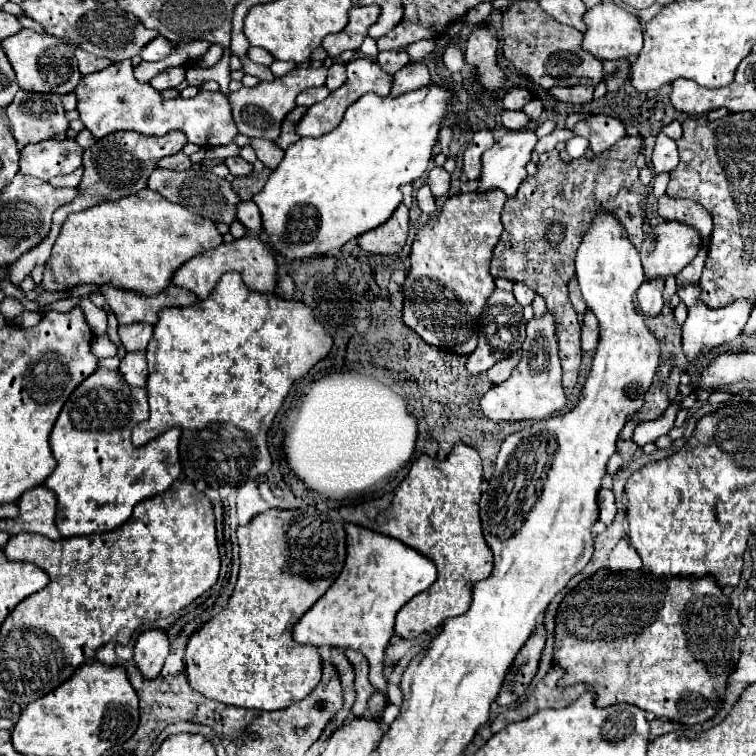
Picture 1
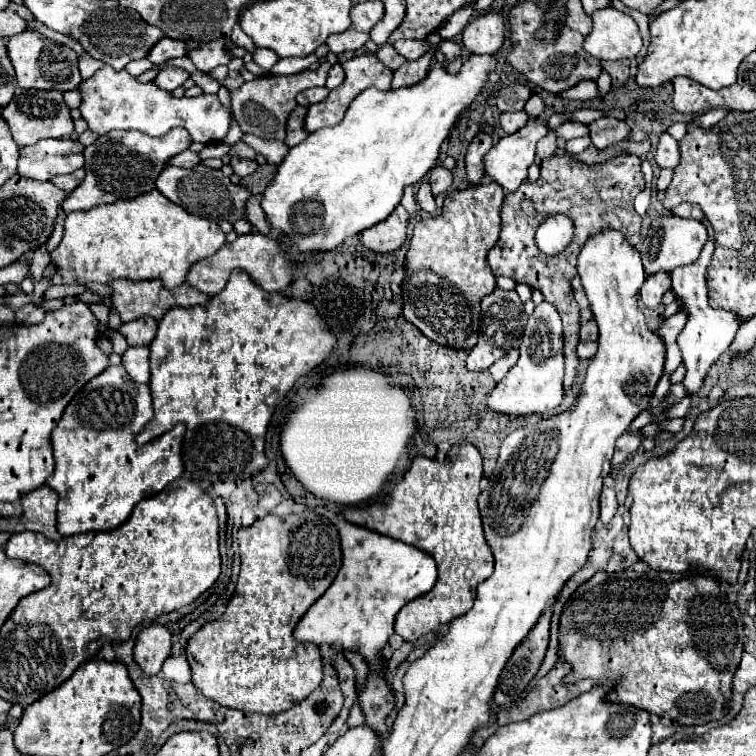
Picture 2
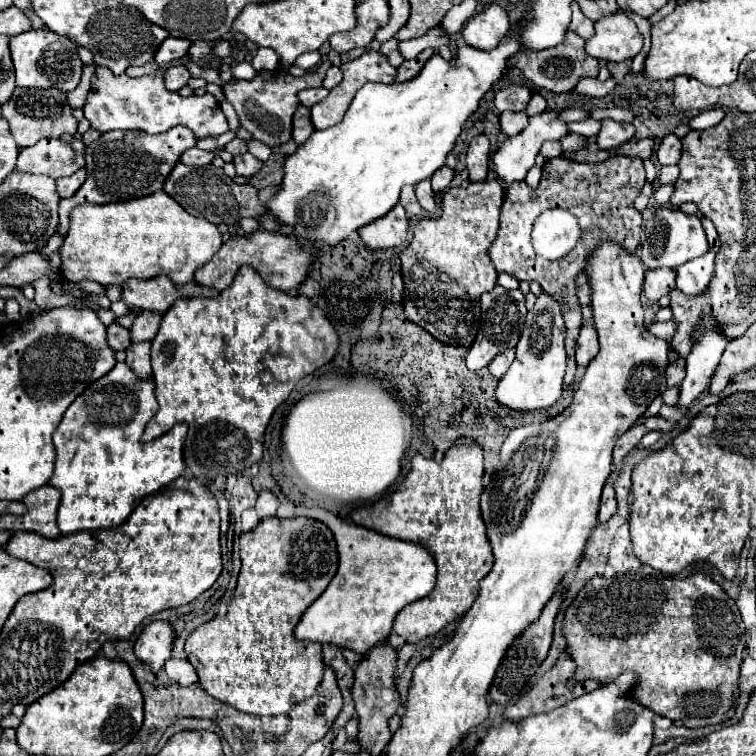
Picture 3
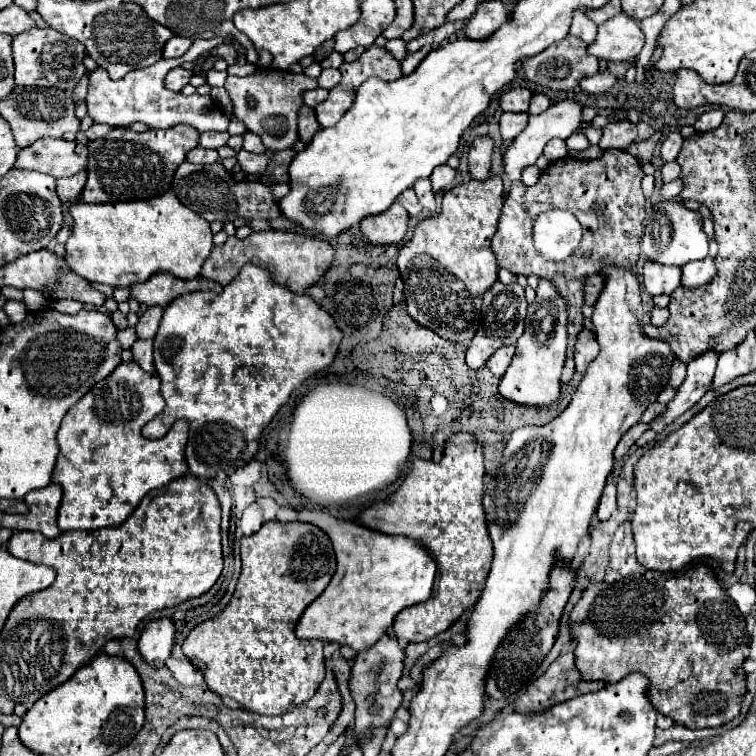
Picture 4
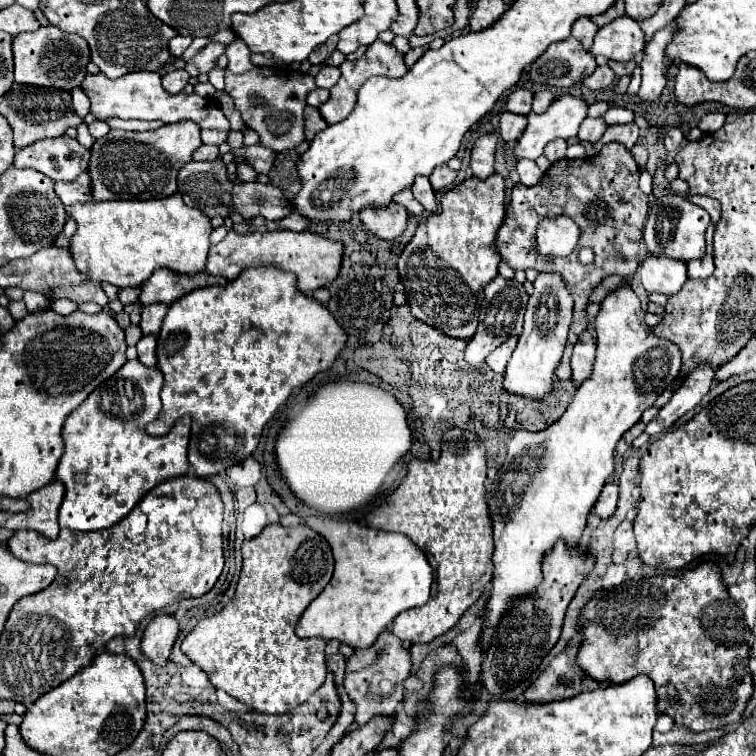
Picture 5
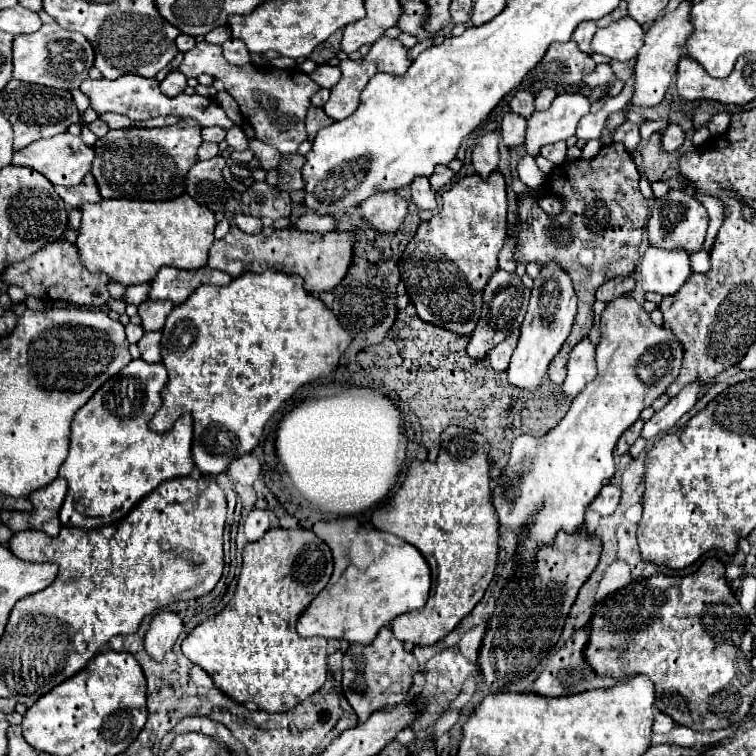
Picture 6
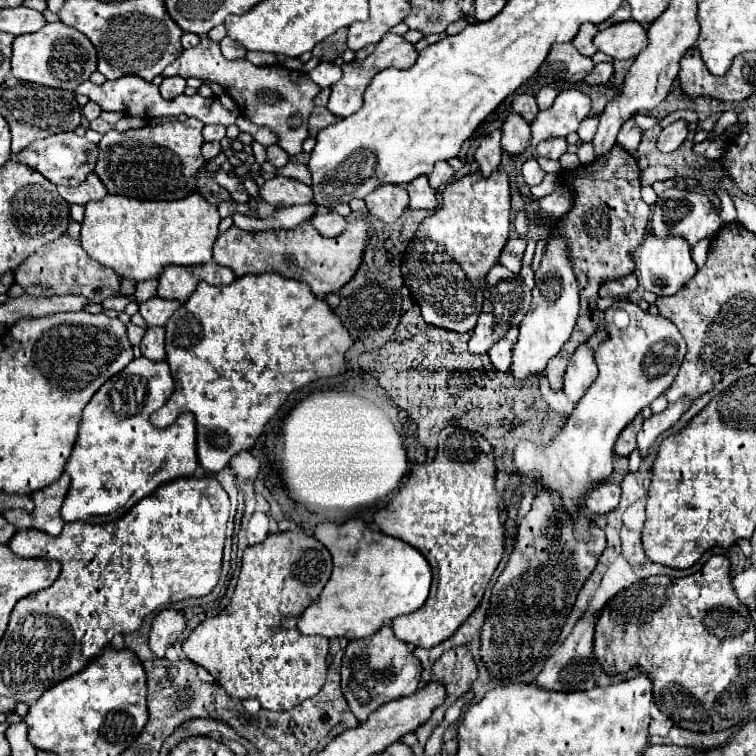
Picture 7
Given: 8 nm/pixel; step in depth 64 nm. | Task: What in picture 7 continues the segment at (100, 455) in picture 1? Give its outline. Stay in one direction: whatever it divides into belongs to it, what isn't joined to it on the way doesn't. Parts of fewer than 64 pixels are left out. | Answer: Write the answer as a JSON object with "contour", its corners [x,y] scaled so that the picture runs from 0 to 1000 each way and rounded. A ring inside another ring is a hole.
{"contour":[[[190,471],[177,474],[169,487],[132,511],[132,519],[122,524],[108,545],[106,571],[85,622],[95,632],[79,675],[85,690],[148,690],[164,683],[190,656],[198,656],[212,640],[259,624],[262,601],[257,549],[245,545],[234,553],[241,554],[241,560],[231,558],[221,566],[198,561],[198,548],[228,524],[228,513],[230,500],[222,479],[204,479]]]}

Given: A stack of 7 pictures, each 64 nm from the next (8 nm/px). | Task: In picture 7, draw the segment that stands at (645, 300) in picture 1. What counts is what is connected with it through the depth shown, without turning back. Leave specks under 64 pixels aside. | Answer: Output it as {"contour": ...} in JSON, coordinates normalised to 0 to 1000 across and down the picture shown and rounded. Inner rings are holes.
{"contour":[[[862,307],[849,317],[844,333],[841,333],[841,362],[844,373],[852,378],[852,384],[865,386],[870,392],[886,392],[894,389],[918,362],[921,362],[921,349],[913,336],[913,323],[902,312],[865,312]]]}

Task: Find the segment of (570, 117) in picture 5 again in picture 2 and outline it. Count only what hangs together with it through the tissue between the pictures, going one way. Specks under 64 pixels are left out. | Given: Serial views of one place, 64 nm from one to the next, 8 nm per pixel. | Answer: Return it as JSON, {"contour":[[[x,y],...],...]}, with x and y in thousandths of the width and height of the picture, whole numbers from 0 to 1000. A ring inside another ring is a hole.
{"contour":[[[701,156],[696,169],[661,183],[648,196],[646,206],[640,209],[643,230],[669,254],[680,254],[696,238],[698,220],[706,217],[712,185],[728,175],[730,172],[722,159]]]}

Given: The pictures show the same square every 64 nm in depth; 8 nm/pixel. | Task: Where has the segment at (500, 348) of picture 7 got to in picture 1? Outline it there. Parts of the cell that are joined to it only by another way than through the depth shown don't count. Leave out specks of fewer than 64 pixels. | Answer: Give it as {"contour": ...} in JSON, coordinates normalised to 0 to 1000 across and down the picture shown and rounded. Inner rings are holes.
{"contour":[[[688,463],[680,466],[675,474],[667,474],[667,476],[661,476],[659,481],[653,481],[653,484],[646,489],[646,500],[648,500],[653,508],[667,505],[667,503],[677,495],[677,487],[683,487],[685,476],[688,476]]]}

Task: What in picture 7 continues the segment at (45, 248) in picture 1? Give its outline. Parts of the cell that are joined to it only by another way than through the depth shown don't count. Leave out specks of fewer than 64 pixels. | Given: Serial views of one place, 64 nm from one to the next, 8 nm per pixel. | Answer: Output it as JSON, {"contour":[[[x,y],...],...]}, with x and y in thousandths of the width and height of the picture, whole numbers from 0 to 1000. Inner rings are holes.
{"contour":[[[259,156],[243,161],[228,159],[217,167],[190,167],[169,175],[146,172],[132,185],[132,206],[127,214],[127,230],[140,243],[146,257],[185,262],[185,265],[238,265],[259,254],[262,228],[272,212],[265,201],[270,164]]]}

